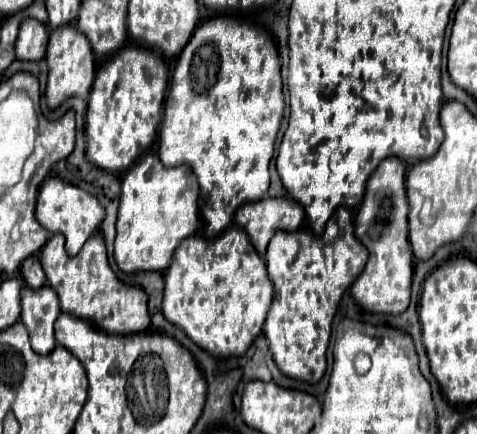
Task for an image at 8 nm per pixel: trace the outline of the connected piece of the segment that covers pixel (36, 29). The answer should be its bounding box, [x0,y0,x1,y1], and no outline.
[16,19,48,61]

